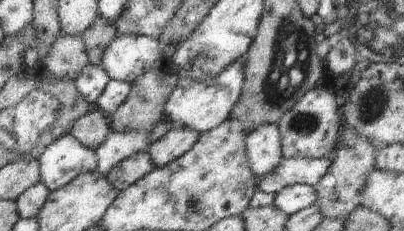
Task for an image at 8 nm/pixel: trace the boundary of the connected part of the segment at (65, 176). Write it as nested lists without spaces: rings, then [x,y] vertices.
[[[71,133],[55,139],[37,160],[41,182],[50,192],[79,179],[82,173],[95,171],[98,165],[95,150],[82,145]]]

